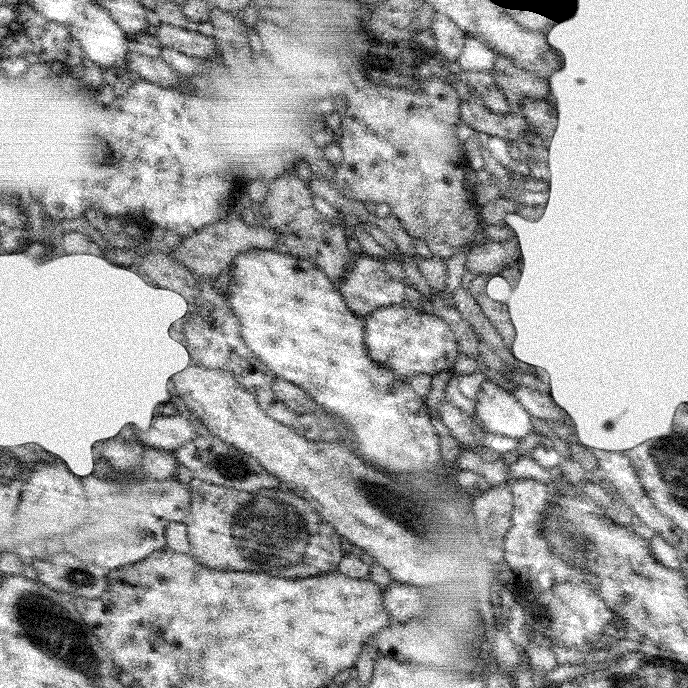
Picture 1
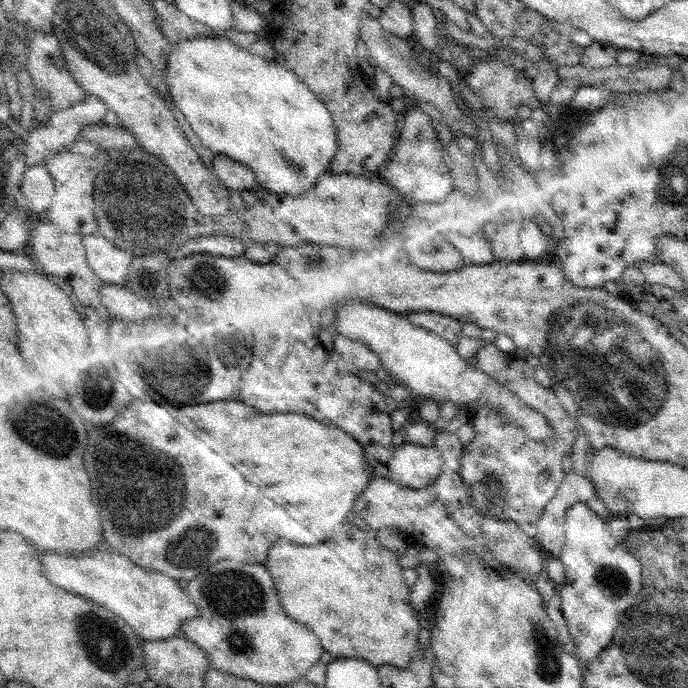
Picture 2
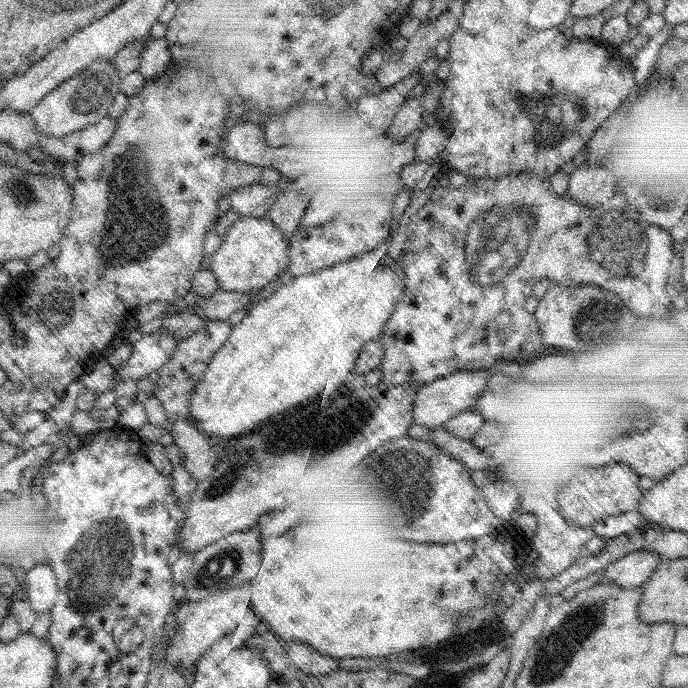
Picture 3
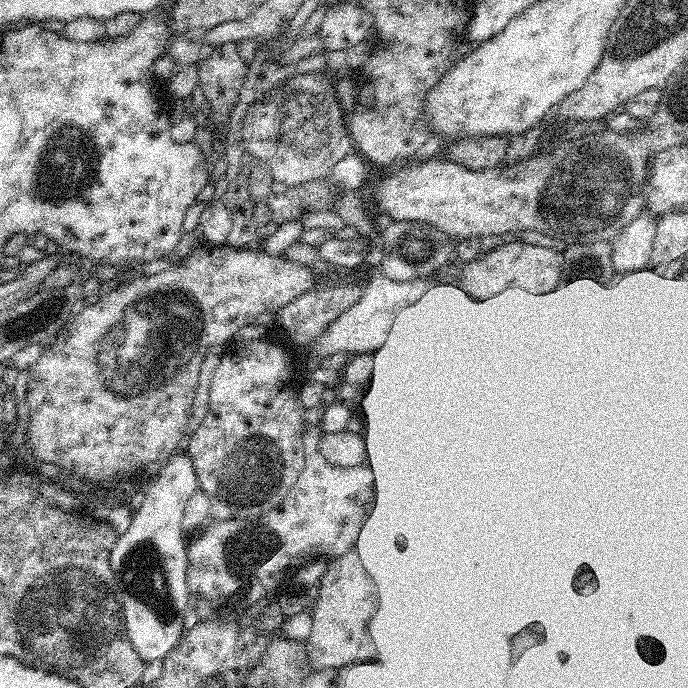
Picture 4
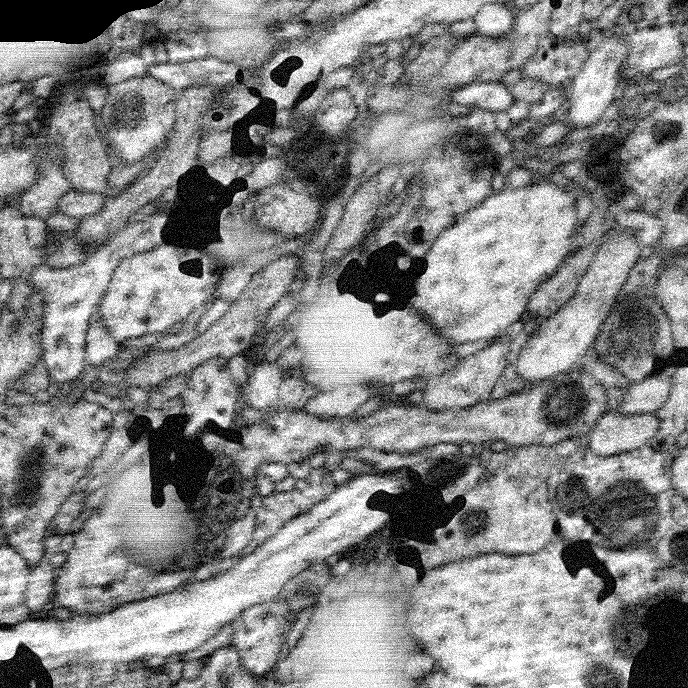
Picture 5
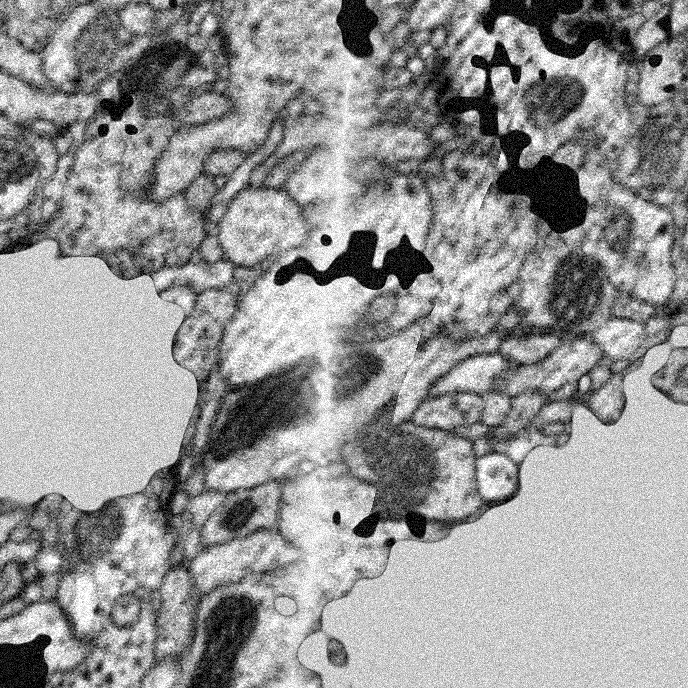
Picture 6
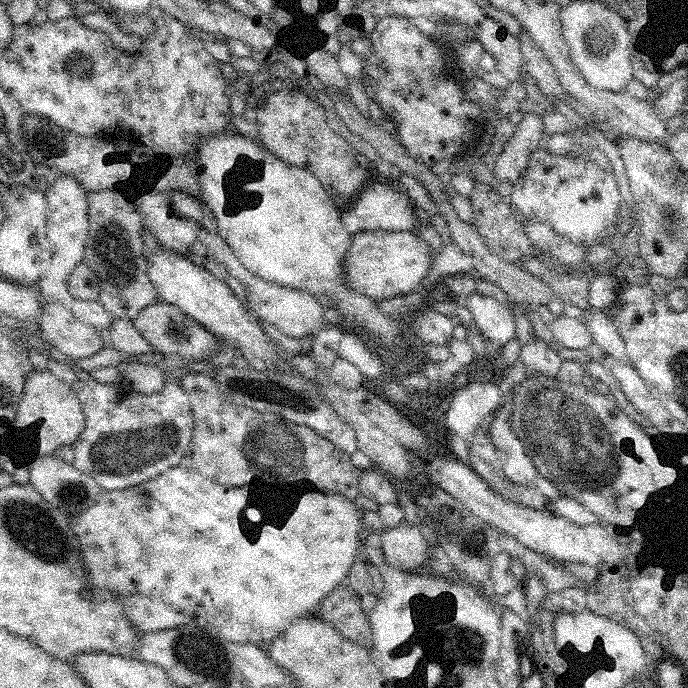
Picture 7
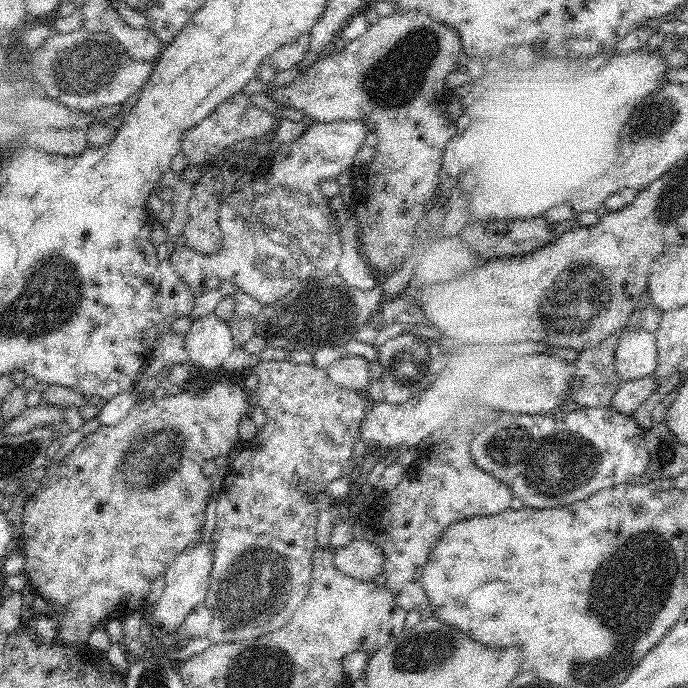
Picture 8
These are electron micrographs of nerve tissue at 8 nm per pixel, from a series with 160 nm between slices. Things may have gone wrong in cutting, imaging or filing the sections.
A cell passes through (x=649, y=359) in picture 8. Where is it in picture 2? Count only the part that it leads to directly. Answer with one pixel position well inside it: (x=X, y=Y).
(x=112, y=265)

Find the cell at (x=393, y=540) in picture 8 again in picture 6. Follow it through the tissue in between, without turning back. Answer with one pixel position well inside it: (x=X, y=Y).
(x=414, y=471)

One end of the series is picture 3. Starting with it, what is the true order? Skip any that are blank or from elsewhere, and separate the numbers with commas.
3, 6, 1, 7, 5, 2, 4, 8

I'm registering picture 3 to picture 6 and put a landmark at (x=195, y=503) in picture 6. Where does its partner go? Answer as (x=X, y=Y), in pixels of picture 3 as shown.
(x=196, y=537)

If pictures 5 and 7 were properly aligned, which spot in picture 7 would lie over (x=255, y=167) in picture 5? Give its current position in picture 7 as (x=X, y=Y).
(x=478, y=90)

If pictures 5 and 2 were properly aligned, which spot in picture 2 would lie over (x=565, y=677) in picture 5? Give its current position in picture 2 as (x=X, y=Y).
(x=234, y=538)

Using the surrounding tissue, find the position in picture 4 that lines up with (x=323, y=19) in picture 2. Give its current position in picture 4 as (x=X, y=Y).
(x=410, y=0)

